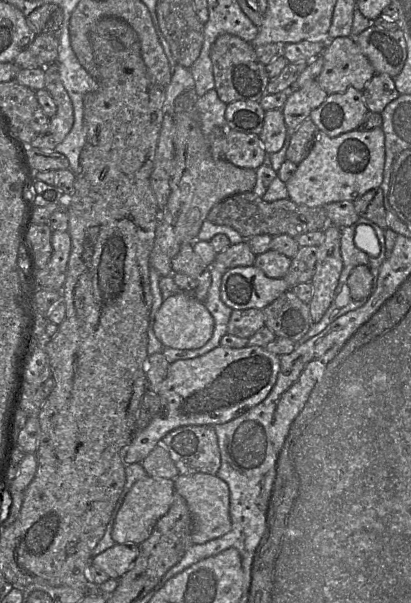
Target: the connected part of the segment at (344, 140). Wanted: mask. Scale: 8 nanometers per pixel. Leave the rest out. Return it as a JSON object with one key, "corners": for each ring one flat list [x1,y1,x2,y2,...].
{"corners":[[381,127,356,129,336,137,317,131,308,155,285,183,288,199,308,207,323,207,339,201,353,202,369,190,380,187,384,161,385,136]]}

